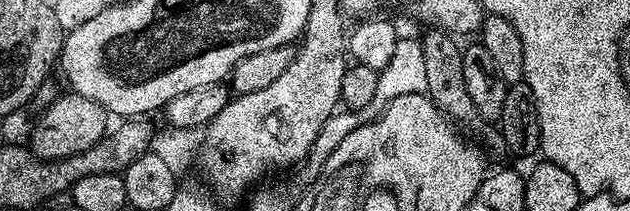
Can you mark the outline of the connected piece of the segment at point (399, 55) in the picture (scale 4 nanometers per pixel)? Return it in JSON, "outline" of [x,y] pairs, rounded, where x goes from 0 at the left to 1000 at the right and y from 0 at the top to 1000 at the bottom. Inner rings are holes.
{"outline":[[[630,180],[625,213],[625,256],[619,265],[619,308],[613,308],[600,341],[600,422],[594,441],[594,479],[587,479],[587,498],[576,507],[573,526],[554,536],[551,521],[535,521],[517,573],[517,592],[511,592],[511,611],[505,611],[505,649],[498,668],[498,687],[489,716],[489,749],[481,758],[484,853],[494,858],[506,829],[511,782],[524,744],[524,725],[530,725],[530,706],[537,706],[537,687],[543,668],[543,649],[549,649],[556,630],[562,630],[562,611],[568,611],[578,583],[586,583],[595,564],[598,545],[608,526],[610,502],[621,469],[644,441],[663,441],[665,450],[678,436],[676,403],[676,303],[670,275],[670,213],[667,185],[641,185]]]}

